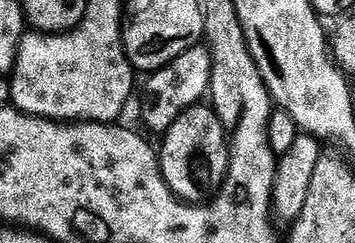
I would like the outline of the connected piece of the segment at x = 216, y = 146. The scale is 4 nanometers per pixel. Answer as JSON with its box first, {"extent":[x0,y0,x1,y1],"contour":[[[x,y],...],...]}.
{"extent":[158,107,230,202],"contour":[[[211,107],[189,108],[172,123],[163,140],[164,149],[158,152],[160,169],[172,193],[184,202],[204,202],[215,197],[228,173],[230,140]]]}

